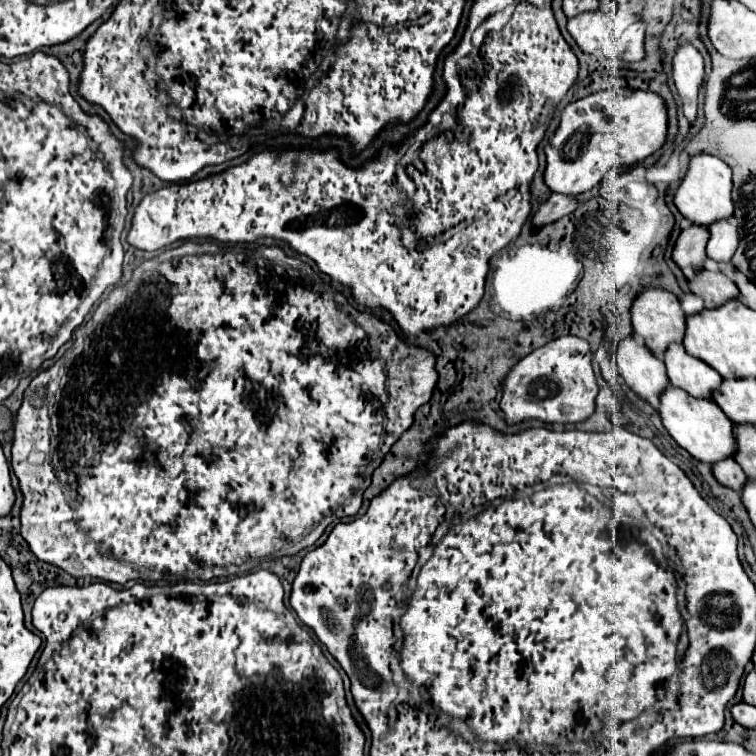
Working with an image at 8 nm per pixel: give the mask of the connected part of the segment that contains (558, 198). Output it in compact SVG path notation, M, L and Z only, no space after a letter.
M551 195L535 213L533 217L533 225L545 225L545 223L553 223L569 213L573 213L577 207L581 205L581 201L577 197L571 195Z

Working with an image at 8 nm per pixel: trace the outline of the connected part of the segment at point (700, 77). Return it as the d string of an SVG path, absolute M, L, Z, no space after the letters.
M681 45L675 51L673 65L673 79L683 97L683 113L689 121L695 121L699 111L699 89L705 81L703 57L693 45Z

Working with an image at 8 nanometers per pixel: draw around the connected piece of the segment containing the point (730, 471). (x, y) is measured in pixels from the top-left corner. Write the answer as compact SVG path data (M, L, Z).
M725 459L725 461L719 461L717 465L713 465L713 475L723 487L729 487L737 493L743 491L745 481L747 481L743 469L737 465L735 459Z

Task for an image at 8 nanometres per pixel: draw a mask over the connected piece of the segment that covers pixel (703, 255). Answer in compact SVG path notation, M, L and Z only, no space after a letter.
M691 225L681 231L675 249L673 249L673 261L681 267L681 271L691 279L695 271L701 271L707 259L707 241L709 241L709 231L707 227L697 227Z

